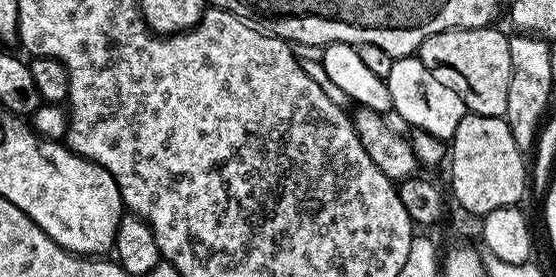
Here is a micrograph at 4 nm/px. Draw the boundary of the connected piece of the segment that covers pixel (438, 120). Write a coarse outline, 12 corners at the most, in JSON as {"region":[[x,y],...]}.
{"region":[[416,57],[394,59],[393,111],[413,129],[452,140],[465,102]]}

